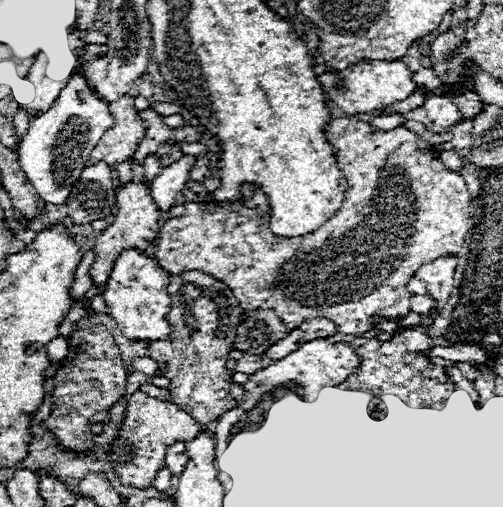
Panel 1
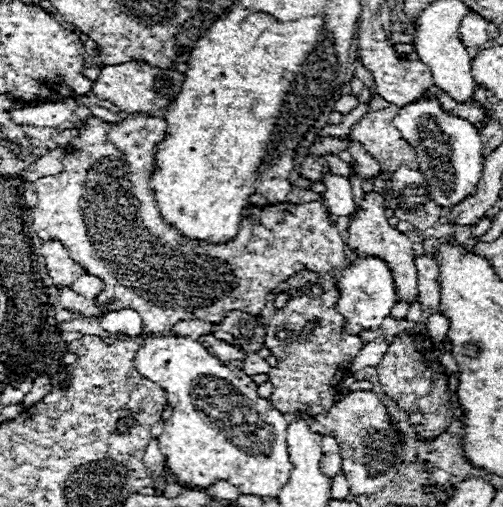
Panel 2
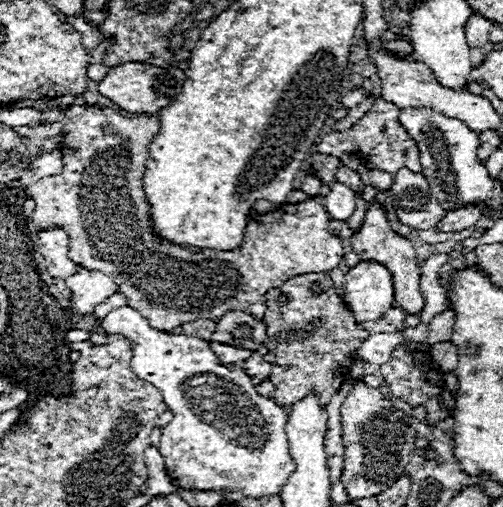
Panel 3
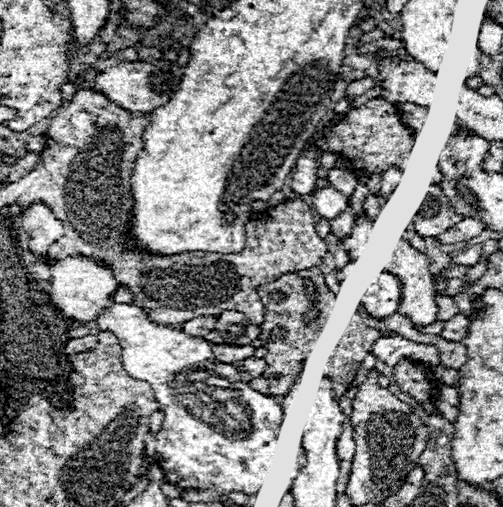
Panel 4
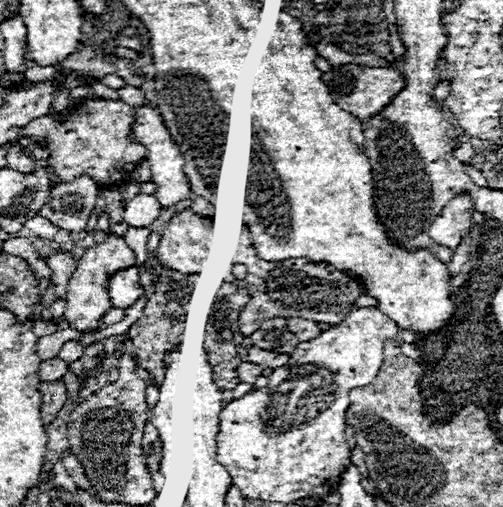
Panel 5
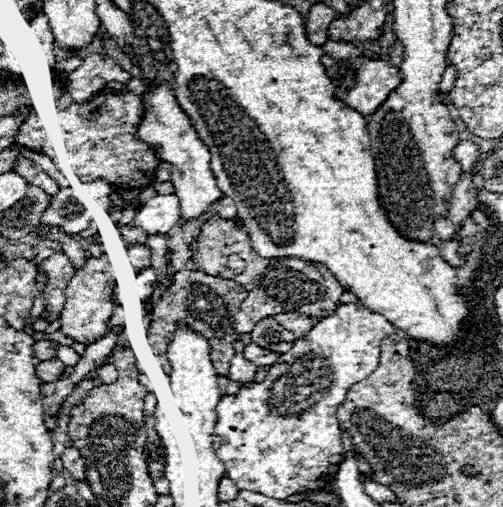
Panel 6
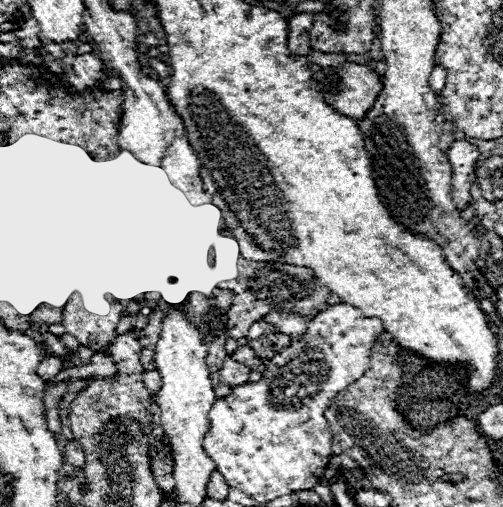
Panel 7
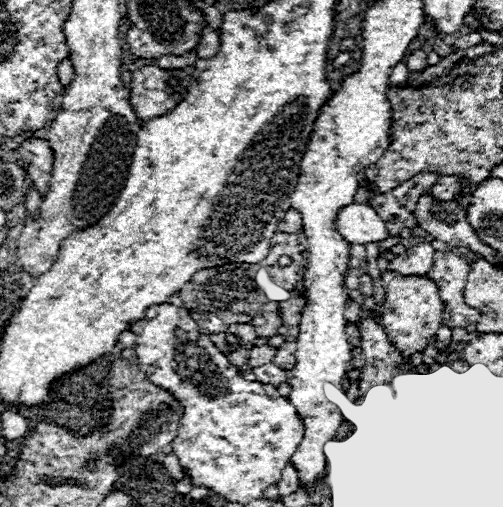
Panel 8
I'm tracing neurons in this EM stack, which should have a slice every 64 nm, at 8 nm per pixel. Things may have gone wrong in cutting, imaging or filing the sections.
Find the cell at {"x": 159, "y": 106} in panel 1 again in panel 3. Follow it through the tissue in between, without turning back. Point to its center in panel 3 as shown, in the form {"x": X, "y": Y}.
{"x": 357, "y": 96}

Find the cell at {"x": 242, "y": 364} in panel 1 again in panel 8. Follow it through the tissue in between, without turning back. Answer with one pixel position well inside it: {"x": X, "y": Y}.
{"x": 271, "y": 373}

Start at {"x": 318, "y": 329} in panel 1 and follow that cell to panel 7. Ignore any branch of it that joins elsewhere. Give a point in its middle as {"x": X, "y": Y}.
{"x": 293, "y": 324}

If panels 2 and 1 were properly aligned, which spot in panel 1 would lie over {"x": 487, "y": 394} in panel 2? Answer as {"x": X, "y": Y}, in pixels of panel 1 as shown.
{"x": 15, "y": 394}

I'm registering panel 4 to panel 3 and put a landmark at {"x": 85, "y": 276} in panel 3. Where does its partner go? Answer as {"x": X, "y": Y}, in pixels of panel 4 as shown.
{"x": 75, "y": 272}

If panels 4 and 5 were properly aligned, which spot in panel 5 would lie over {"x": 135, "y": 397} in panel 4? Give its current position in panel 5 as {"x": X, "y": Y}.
{"x": 369, "y": 402}

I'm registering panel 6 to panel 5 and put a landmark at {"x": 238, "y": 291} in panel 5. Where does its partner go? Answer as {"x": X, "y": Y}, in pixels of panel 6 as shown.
{"x": 237, "y": 286}

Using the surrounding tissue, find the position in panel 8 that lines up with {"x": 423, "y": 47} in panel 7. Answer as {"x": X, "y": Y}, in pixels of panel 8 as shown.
{"x": 79, "y": 47}

